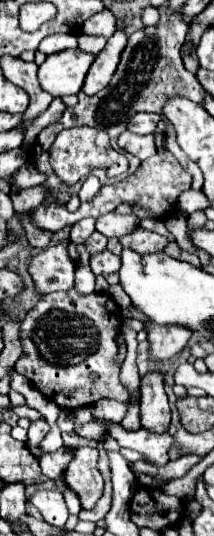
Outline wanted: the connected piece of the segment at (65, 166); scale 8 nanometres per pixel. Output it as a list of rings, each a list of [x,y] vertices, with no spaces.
[[[88,126],[73,127],[61,131],[49,148],[49,162],[53,172],[65,186],[75,186],[81,178],[89,176],[95,168],[103,168],[109,178],[115,178],[127,170],[127,158],[113,150],[105,130]]]

